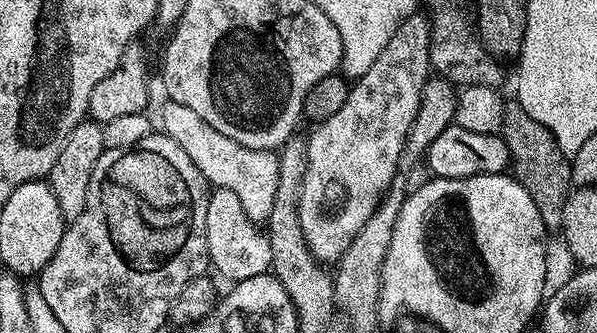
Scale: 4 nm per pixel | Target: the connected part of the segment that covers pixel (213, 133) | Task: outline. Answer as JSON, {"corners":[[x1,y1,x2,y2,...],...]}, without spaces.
{"corners":[[170,100,164,103,162,133,177,140,181,149,189,152,189,160,197,164,212,187,231,190,233,196,241,200,241,208,245,208,245,216,249,216,251,222,266,224,269,212,273,212,273,200,277,200,278,153,274,150,245,148,245,144,237,144,237,140,229,140,229,136,217,132,213,124,205,124,205,120,201,120,197,112,185,108,185,104]]}

